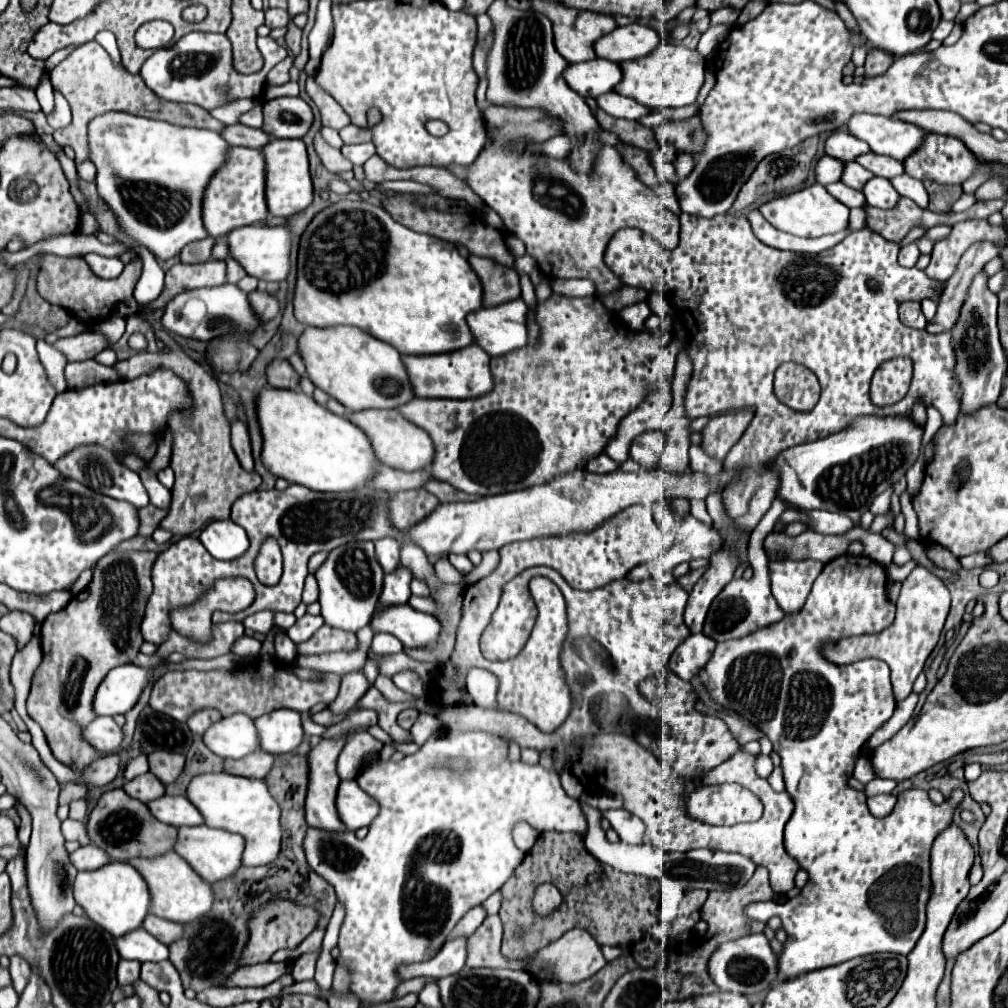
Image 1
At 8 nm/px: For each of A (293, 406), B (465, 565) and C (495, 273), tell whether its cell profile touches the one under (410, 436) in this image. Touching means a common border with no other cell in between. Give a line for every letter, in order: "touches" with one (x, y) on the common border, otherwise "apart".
A: touches (365, 435)
B: apart
C: apart

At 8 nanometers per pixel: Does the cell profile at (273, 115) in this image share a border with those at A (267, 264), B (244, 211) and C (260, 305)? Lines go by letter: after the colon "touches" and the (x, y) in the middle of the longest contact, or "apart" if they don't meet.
A: apart
B: apart
C: apart

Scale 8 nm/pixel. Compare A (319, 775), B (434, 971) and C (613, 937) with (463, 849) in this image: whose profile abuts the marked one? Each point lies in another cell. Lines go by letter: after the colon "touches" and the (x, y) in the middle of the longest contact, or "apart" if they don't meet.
A: touches (327, 829)
B: touches (417, 962)
C: touches (563, 831)

